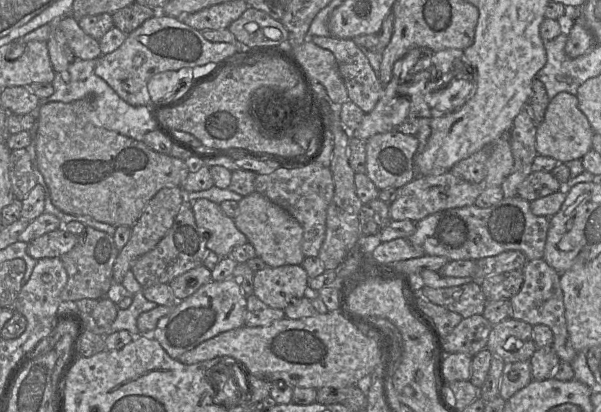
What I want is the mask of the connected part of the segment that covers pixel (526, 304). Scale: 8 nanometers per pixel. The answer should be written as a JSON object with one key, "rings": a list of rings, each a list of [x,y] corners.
{"rings":[[[543,258],[527,261],[521,269],[524,276],[519,292],[509,299],[510,317],[529,323],[531,326],[543,324],[553,332],[553,348],[561,361],[572,363],[577,355],[567,330],[563,292],[560,274],[549,266]]]}

